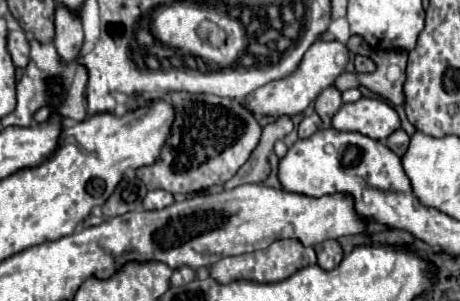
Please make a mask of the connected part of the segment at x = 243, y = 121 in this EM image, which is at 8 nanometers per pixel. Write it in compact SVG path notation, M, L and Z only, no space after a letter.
M171 92L171 104L175 106L175 122L171 128L171 138L167 140L161 158L153 166L145 166L137 170L137 176L143 180L147 190L167 190L171 194L191 194L207 190L213 184L225 184L251 156L261 138L261 126L253 118L253 114L243 104L233 104L229 98L219 98L213 94L187 94L187 92Z

